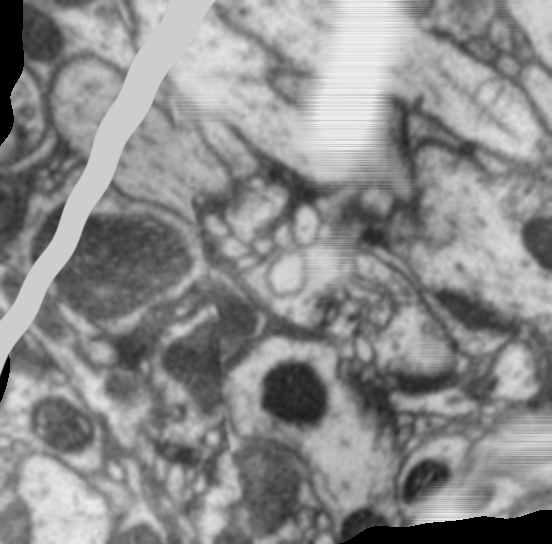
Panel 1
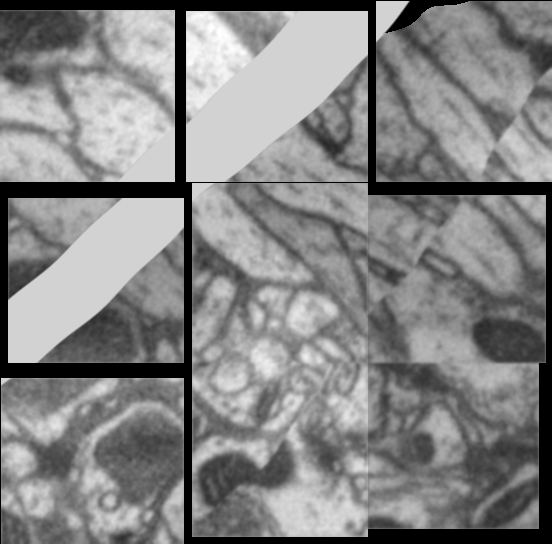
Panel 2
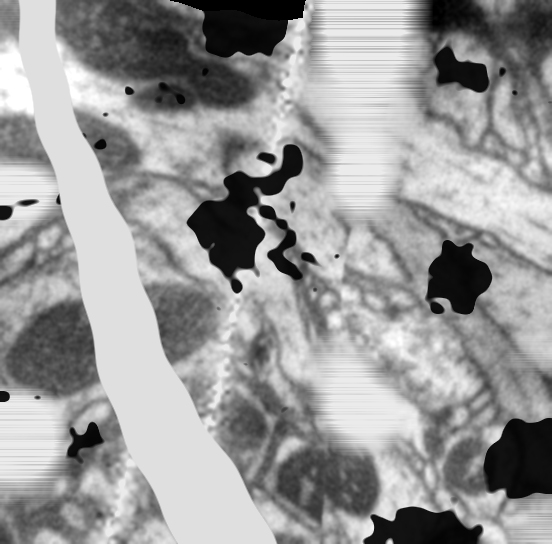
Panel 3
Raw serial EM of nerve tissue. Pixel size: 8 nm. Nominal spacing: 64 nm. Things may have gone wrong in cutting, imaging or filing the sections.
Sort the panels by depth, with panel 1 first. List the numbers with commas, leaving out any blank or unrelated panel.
1, 2, 3

